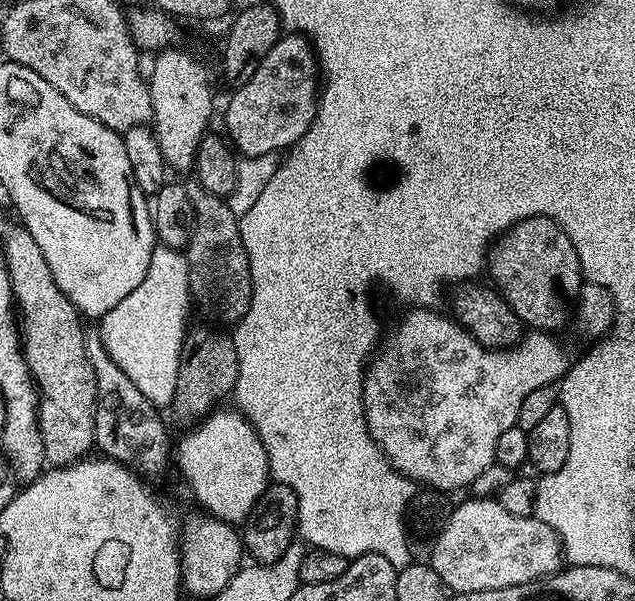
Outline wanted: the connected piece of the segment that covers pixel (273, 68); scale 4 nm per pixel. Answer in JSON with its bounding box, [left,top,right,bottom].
[225,34,319,157]

